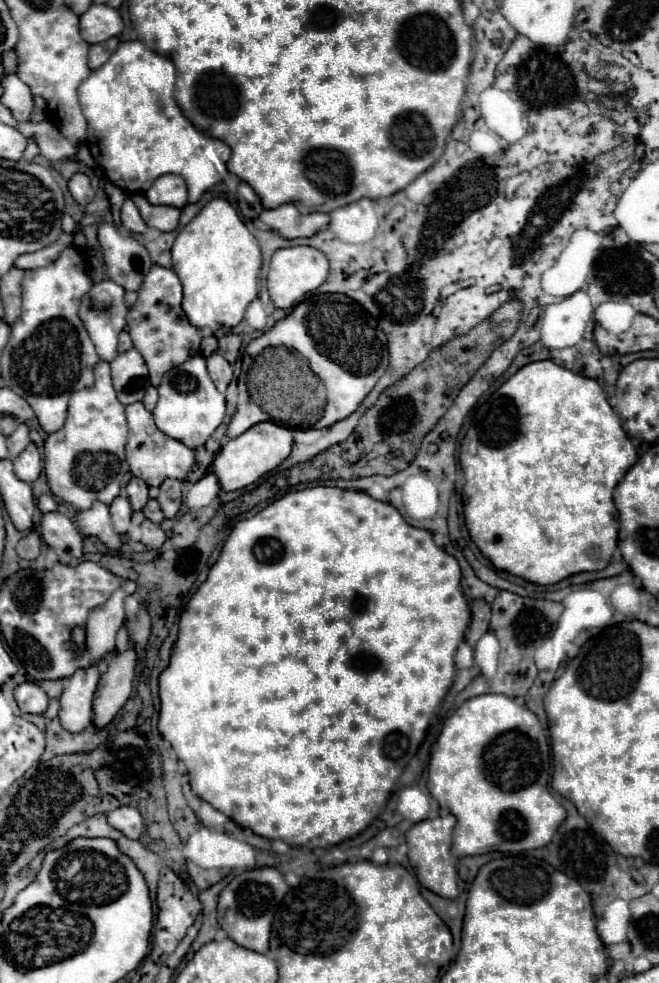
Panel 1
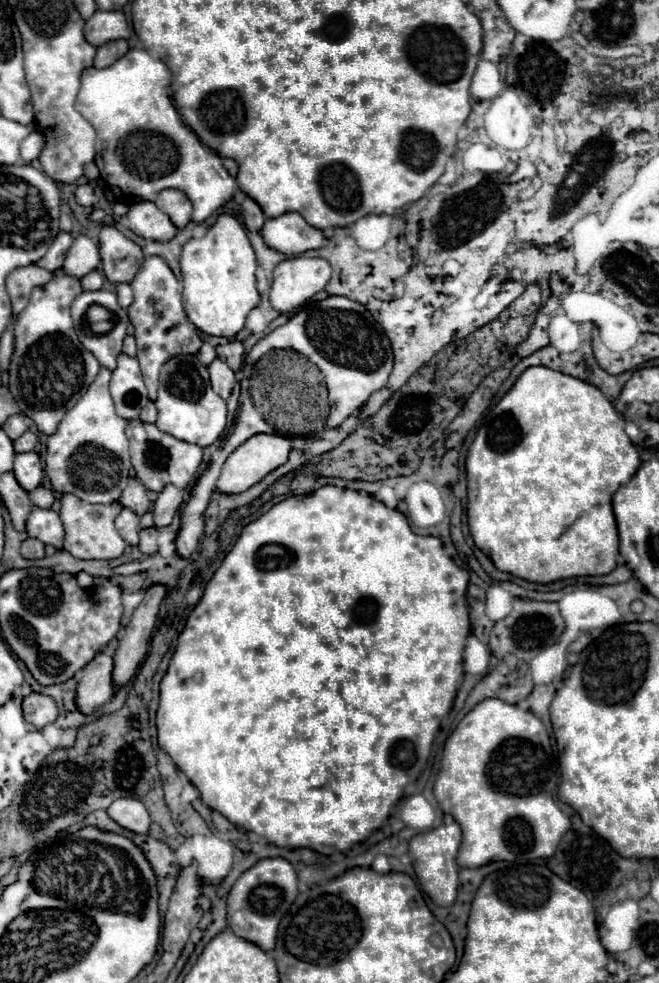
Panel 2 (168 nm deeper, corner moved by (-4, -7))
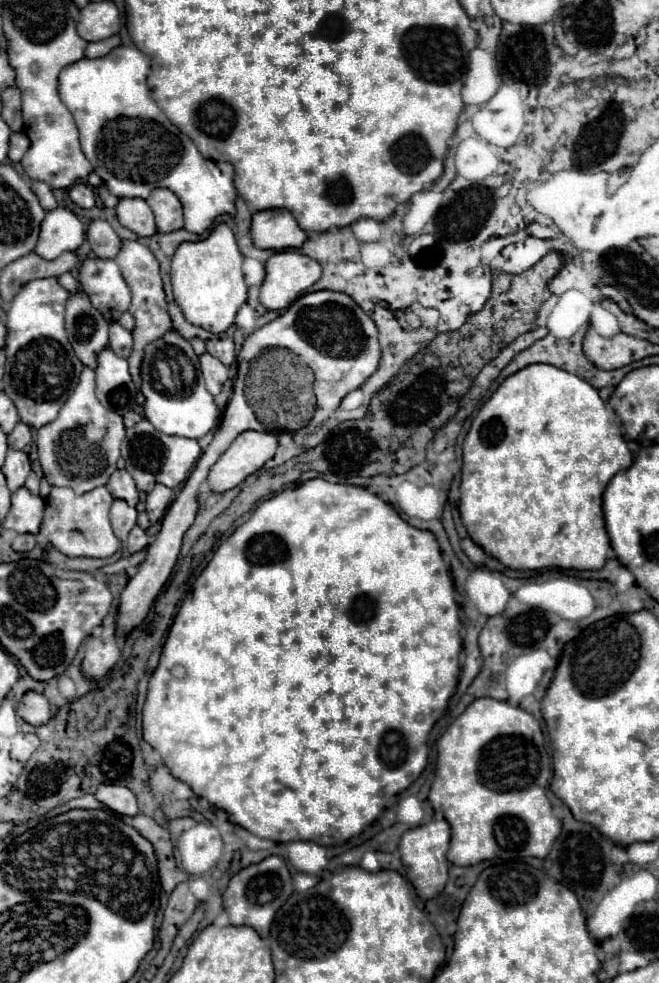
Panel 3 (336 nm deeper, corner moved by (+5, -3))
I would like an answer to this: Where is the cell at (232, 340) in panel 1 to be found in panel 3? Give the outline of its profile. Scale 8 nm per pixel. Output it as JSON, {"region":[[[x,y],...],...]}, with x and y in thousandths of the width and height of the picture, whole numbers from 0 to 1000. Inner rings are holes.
{"region":[[[331,344],[331,346],[313,346],[313,358],[331,364],[340,372],[349,372],[358,366],[358,354],[349,344]]]}

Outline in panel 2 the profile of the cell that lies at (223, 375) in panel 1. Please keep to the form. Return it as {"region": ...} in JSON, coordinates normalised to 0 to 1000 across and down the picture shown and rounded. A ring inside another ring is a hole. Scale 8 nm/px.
{"region":[[[326,364],[320,370],[317,370],[317,383],[320,383],[320,393],[323,397],[338,405],[344,407],[354,393],[357,393],[357,380],[354,376],[332,364]]]}

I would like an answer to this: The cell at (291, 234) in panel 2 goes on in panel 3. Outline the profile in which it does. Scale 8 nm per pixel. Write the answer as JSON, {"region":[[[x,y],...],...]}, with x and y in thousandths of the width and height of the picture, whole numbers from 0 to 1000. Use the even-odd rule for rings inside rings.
{"region":[[[401,214],[382,220],[382,246],[398,254],[455,252],[464,236],[437,214]]]}

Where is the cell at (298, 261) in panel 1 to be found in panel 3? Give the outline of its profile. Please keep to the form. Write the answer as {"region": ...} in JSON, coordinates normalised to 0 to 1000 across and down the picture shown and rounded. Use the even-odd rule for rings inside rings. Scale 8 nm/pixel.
{"region":[[[416,256],[404,264],[404,283],[395,291],[395,309],[404,315],[431,315],[483,283],[486,269],[452,256]]]}

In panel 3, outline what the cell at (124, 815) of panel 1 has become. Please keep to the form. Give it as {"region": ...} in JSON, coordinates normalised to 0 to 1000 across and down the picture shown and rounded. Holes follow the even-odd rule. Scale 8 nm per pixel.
{"region":[[[152,798],[152,802],[146,804],[146,814],[152,814],[155,818],[161,818],[167,824],[179,826],[179,828],[191,828],[191,830],[203,830],[209,828],[209,818],[206,818],[206,810],[179,798]]]}

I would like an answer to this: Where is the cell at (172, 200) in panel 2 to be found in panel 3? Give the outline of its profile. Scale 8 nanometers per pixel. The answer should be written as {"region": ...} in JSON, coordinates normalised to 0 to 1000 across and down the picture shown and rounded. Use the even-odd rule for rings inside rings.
{"region":[[[237,191],[222,205],[237,220],[240,236],[264,236],[279,230],[276,208],[264,195],[258,195],[252,191]]]}

